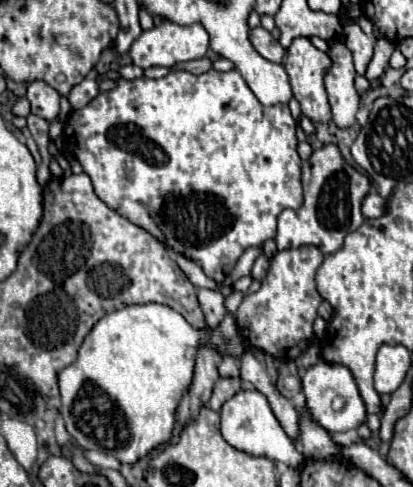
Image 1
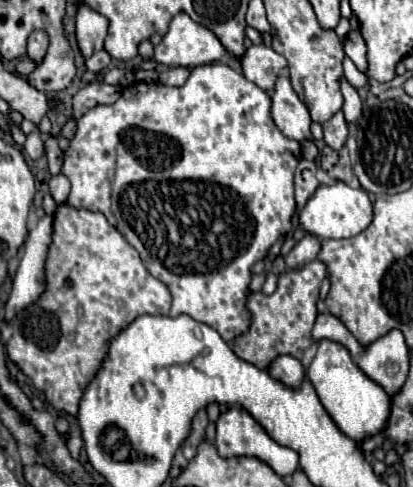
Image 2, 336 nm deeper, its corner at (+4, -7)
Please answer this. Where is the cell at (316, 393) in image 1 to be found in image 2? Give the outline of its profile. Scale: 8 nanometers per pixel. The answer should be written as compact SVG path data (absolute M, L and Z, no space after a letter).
M321 340L317 356L313 358L307 378L311 380L321 404L333 418L333 422L339 426L343 434L353 438L355 442L363 442L365 438L371 438L385 430L391 398L385 394L385 390L375 384L371 378L367 378L351 360L349 352L331 340Z

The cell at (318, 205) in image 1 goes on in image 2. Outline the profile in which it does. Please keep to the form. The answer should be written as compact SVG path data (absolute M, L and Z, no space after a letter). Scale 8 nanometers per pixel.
M305 232L297 240L297 244L293 246L293 250L285 256L285 262L287 262L289 268L301 268L307 262L315 260L317 254L319 254L319 250L321 250L321 240L317 236L313 236L313 234Z

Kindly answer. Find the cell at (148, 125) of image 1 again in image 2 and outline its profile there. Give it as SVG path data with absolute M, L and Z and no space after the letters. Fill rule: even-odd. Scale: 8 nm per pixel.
M207 64L191 70L189 80L181 88L171 88L163 84L145 84L145 82L133 82L131 86L123 88L119 100L109 106L91 108L91 112L85 112L77 120L77 134L71 140L71 146L65 152L63 160L63 174L71 182L71 194L67 198L67 204L75 208L87 208L87 210L99 210L105 214L109 224L115 224L115 228L125 236L125 240L139 252L145 268L165 282L165 286L171 290L173 306L171 316L187 314L197 322L203 322L211 328L215 328L227 344L239 334L247 330L247 310L245 300L249 296L249 282L251 282L251 266L259 262L267 250L291 228L291 216L295 212L295 198L293 198L293 176L297 162L301 158L301 148L297 140L287 138L271 120L271 98L267 92L263 92L257 84L249 82L243 74L237 74L225 64ZM83 124L87 124L87 142L83 142Z

